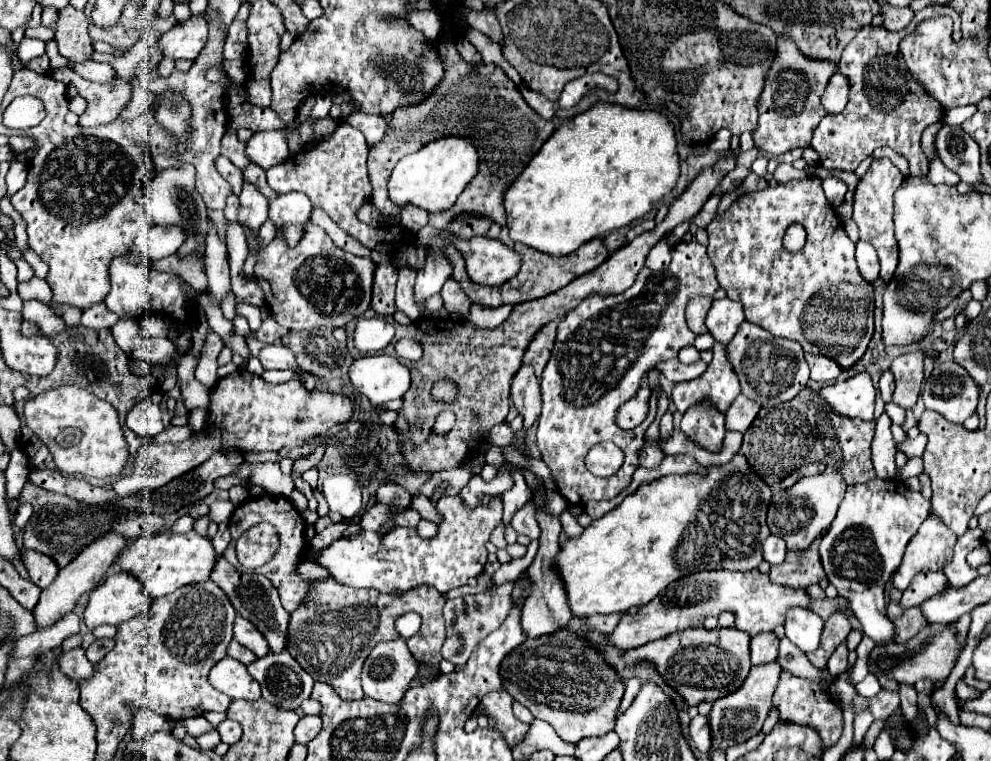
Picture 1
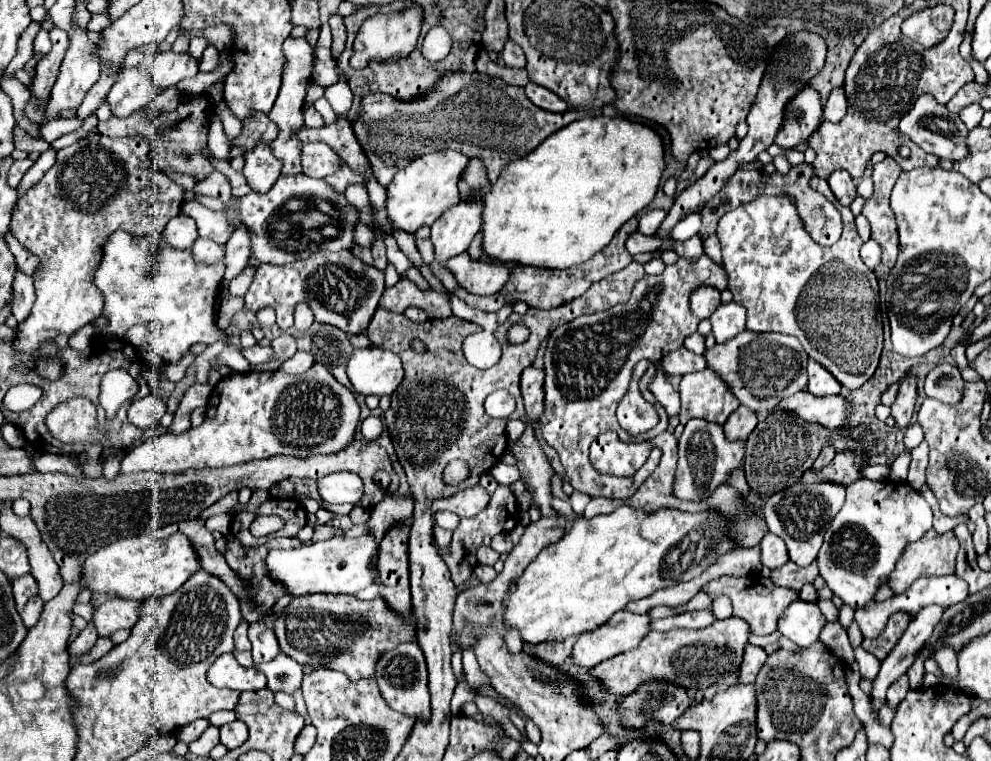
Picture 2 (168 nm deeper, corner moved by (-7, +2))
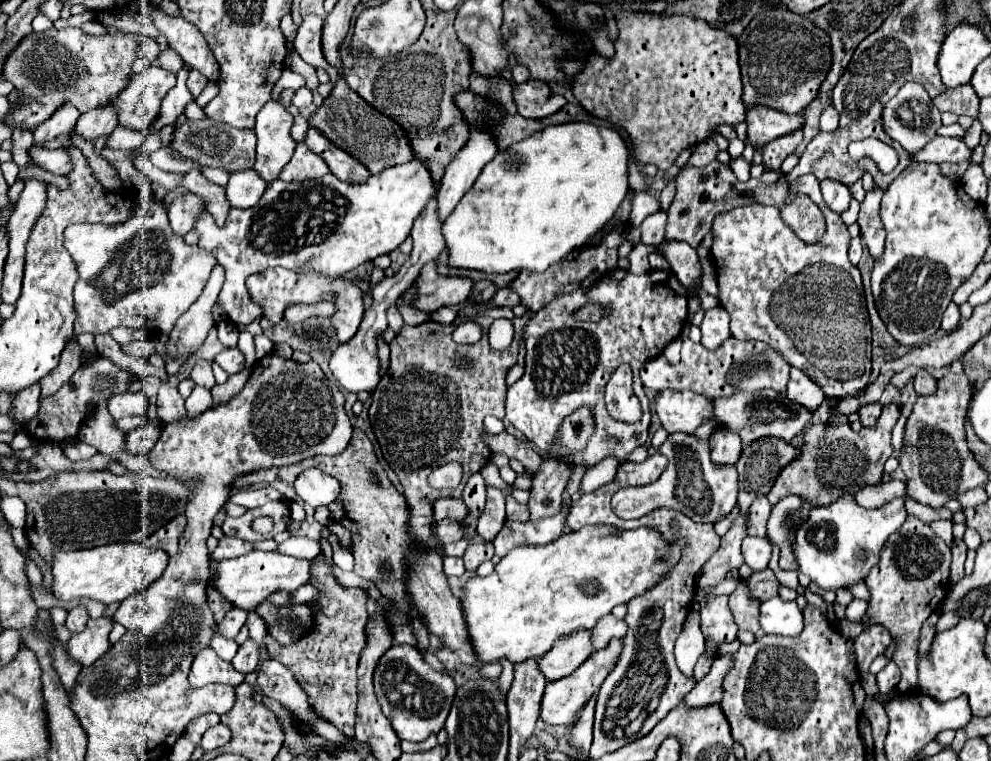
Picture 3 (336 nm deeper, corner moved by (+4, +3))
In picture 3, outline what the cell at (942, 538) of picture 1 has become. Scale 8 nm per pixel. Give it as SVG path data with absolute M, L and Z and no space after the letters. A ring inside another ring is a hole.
M907 516L905 524L901 526L901 532L895 532L893 536L887 538L885 546L881 548L881 560L877 566L871 568L869 576L865 578L867 590L871 594L869 598L869 610L865 612L865 616L861 618L861 622L865 626L873 626L879 624L883 628L889 630L891 638L895 640L895 652L893 652L893 662L901 668L901 682L899 682L899 692L913 692L915 690L915 680L917 680L917 658L919 645L919 628L921 624L929 618L931 612L937 610L937 606L945 600L947 596L947 588L949 588L949 564L951 564L951 550L949 546L933 536L933 530L923 524L919 518L915 516Z

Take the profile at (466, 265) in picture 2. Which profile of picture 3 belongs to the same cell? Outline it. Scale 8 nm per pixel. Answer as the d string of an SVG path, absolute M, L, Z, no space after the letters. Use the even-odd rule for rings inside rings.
M429 262L421 268L413 286L417 288L417 298L411 302L411 306L433 314L443 306L455 306L459 302L465 302L473 288L473 282L467 278L439 276L435 262Z

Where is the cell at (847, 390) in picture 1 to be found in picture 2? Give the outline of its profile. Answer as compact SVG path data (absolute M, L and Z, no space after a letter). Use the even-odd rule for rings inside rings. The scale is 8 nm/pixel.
M800 391L792 397L788 397L784 403L780 401L780 407L796 413L804 421L820 423L828 429L842 427L846 423L846 419L852 417L852 409L848 407L846 397L842 397L842 395L816 397L810 391Z

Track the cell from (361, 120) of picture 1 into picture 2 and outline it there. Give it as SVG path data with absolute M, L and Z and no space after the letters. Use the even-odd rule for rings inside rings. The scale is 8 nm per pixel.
M340 75L340 81L336 85L326 89L324 97L328 99L328 103L332 105L332 109L336 111L338 117L346 117L348 115L348 111L350 111L350 89L344 83L342 75Z

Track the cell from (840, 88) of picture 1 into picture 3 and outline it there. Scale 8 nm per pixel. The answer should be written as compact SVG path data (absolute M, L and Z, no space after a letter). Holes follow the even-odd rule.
M833 106L825 108L825 112L821 114L821 130L833 132L837 126L839 126L839 114L837 114L837 110Z

